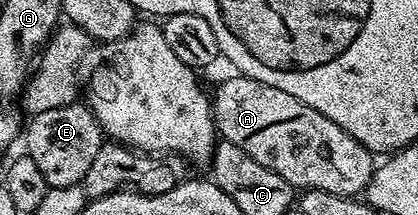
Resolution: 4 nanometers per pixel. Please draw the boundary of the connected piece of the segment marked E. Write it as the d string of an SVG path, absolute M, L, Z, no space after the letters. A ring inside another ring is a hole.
M79 100L34 115L26 123L25 138L26 134L26 157L34 160L37 168L41 168L41 176L45 176L48 187L80 185L105 141L91 107Z

